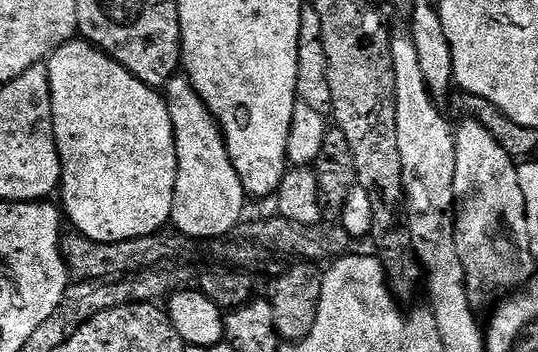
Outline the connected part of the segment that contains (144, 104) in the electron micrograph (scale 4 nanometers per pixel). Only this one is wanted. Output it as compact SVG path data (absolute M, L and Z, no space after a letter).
M71 39L66 41L58 49L55 49L48 58L48 72L50 74L50 115L54 120L54 142L60 155L62 164L62 193L61 208L67 222L74 224L73 228L82 236L99 241L100 243L120 243L131 241L141 237L153 237L161 234L165 225L171 224L172 199L176 187L176 139L172 131L172 115L168 115L166 98L159 90L151 85L146 85L140 79L136 79L126 70L119 61L103 53L96 45L90 44L85 39Z

